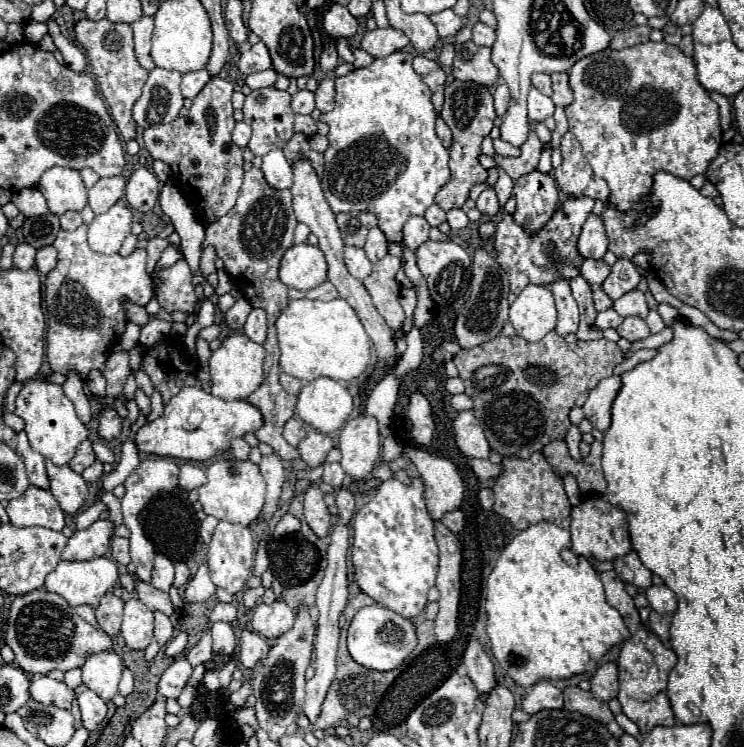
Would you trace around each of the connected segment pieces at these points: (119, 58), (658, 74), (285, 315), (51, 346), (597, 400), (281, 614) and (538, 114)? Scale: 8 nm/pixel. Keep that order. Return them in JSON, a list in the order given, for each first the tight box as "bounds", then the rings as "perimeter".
[{"bounds":[74,19,148,141],"perimeter":[[[82,19],[76,23],[74,33],[76,33],[78,43],[82,45],[82,49],[86,51],[86,55],[90,59],[98,87],[110,107],[112,119],[118,125],[124,141],[136,139],[136,121],[132,119],[132,105],[136,103],[136,99],[142,93],[142,85],[146,83],[148,71],[142,69],[134,57],[132,27],[124,25],[124,23],[112,23],[108,19],[100,19],[100,21]]]},{"bounds":[564,41,722,211],"perimeter":[[[648,41],[648,43],[640,43],[640,45],[634,45],[634,47],[622,49],[622,51],[610,51],[610,49],[598,51],[596,55],[588,55],[588,57],[584,57],[584,59],[580,59],[580,61],[574,63],[574,67],[570,69],[570,87],[574,91],[574,101],[564,109],[566,117],[568,117],[568,123],[570,123],[570,131],[580,141],[582,153],[584,153],[586,161],[590,163],[590,167],[594,169],[594,173],[608,183],[608,187],[610,187],[610,199],[608,201],[614,203],[620,211],[628,211],[628,209],[640,209],[640,211],[644,211],[644,205],[640,203],[640,195],[644,195],[644,193],[650,191],[650,187],[652,187],[652,175],[656,171],[664,169],[664,171],[668,171],[668,173],[672,173],[672,175],[676,175],[680,179],[690,181],[694,175],[706,173],[708,163],[718,155],[718,149],[722,147],[722,131],[720,131],[720,119],[718,119],[718,105],[710,99],[708,91],[698,83],[694,59],[688,57],[688,55],[684,55],[678,45],[670,45],[666,41],[660,41],[660,43]]]},{"bounds":[276,297,370,381],"perimeter":[[[340,297],[332,301],[290,301],[276,319],[276,333],[280,341],[280,367],[300,381],[314,381],[316,377],[352,381],[366,371],[370,361],[370,337],[356,311]]]},{"bounds":[46,225,154,379],"perimeter":[[[80,225],[76,231],[60,231],[54,247],[58,249],[58,265],[46,275],[46,317],[48,317],[48,363],[52,371],[68,375],[70,371],[78,373],[82,379],[88,379],[90,371],[102,371],[106,359],[112,353],[112,345],[120,341],[126,329],[126,307],[124,303],[148,305],[154,289],[152,279],[146,275],[146,251],[134,249],[128,257],[122,255],[98,255],[88,247],[86,241],[88,225]]]},{"bounds":[584,375,620,431],"perimeter":[[[612,375],[602,379],[588,395],[584,403],[584,413],[586,419],[592,423],[594,429],[606,431],[610,427],[610,409],[612,409],[612,399],[616,399],[616,391],[620,389],[620,375]]]},{"bounds":[250,601,294,639],"perimeter":[[[276,601],[272,605],[260,603],[254,607],[250,623],[258,635],[276,639],[294,625],[294,611],[284,601]]]},{"bounds":[528,89,554,121],"perimeter":[[[532,89],[528,95],[528,117],[534,121],[544,121],[552,113],[554,113],[552,99],[542,95],[538,89]]]}]

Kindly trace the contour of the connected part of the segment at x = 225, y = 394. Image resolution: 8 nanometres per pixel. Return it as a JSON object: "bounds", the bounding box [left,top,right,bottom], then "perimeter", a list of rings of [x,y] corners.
{"bounds":[208,333,266,401],"perimeter":[[[244,333],[226,337],[222,341],[222,345],[216,351],[212,351],[212,357],[208,363],[210,377],[212,377],[212,395],[226,399],[226,401],[228,399],[246,399],[264,381],[264,373],[262,373],[264,355],[266,355],[264,347],[250,341]]]}

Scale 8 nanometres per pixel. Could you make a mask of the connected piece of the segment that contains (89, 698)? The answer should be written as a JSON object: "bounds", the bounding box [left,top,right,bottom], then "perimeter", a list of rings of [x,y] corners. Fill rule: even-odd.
{"bounds":[78,689,106,731],"perimeter":[[[84,689],[78,693],[78,705],[82,711],[84,727],[88,731],[94,731],[106,717],[106,701],[100,699],[100,695],[96,695],[94,691]]]}

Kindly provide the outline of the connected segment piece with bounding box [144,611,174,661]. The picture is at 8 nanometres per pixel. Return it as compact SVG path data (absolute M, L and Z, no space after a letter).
M154 611L154 637L152 637L152 643L144 649L144 655L148 661L154 659L156 653L168 643L168 639L172 637L172 631L174 631L174 627L172 627L170 619L164 613Z

